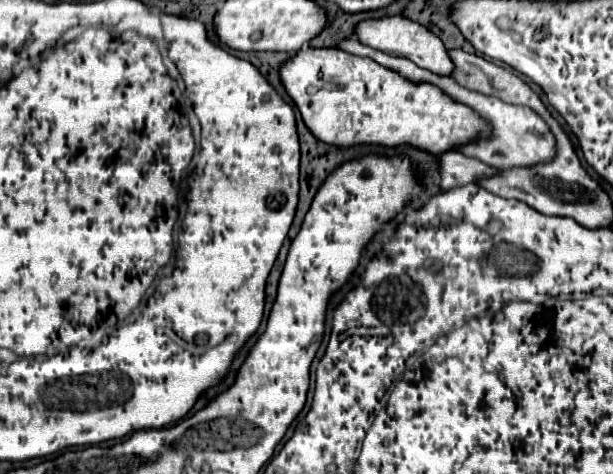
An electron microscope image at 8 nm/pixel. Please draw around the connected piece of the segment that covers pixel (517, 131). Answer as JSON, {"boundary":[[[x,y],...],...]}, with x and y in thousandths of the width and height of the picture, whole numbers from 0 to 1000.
{"boundary":[[[569,80],[569,84],[560,84],[553,93],[556,105],[563,110],[573,110],[579,118],[599,118],[599,122],[608,122],[612,131],[625,135],[628,143],[638,143],[638,148],[648,148],[651,156],[664,160],[667,169],[693,169],[693,173],[703,173],[716,186],[723,186],[723,194],[729,194],[739,211],[749,211],[755,219],[762,219],[765,228],[775,228],[791,253],[798,253],[804,262],[804,287],[798,295],[785,295],[785,300],[775,300],[768,308],[755,308],[749,321],[755,321],[759,329],[768,329],[768,333],[778,333],[778,338],[788,338],[791,346],[804,350],[804,354],[814,354],[814,359],[834,359],[834,354],[860,354],[860,350],[873,350],[873,346],[889,346],[896,338],[905,333],[905,287],[902,278],[892,270],[892,262],[886,257],[883,245],[873,245],[873,236],[860,224],[843,224],[843,219],[827,219],[808,203],[788,203],[785,194],[768,194],[749,177],[742,177],[742,169],[736,165],[726,165],[726,160],[713,160],[706,152],[697,152],[697,148],[687,148],[684,139],[670,135],[670,127],[664,122],[648,122],[648,118],[635,118],[628,110],[618,110],[605,97],[595,97],[589,93],[582,80]]]}

